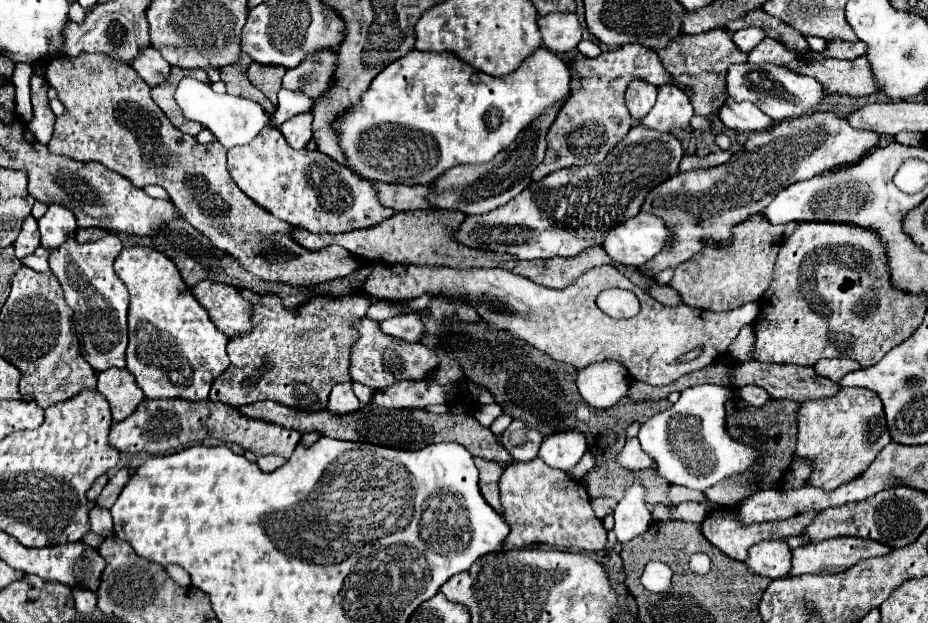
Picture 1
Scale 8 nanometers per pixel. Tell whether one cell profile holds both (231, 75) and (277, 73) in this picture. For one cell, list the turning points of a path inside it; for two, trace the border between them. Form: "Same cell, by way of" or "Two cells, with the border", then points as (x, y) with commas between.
Two cells, with the border (252, 61), (247, 70), (249, 82), (261, 90), (276, 105)

